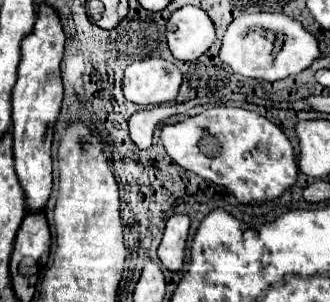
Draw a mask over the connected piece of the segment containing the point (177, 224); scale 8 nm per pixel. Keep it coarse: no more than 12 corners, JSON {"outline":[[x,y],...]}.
{"outline":[[172,215],[158,257],[168,271],[182,269],[190,217]]}

